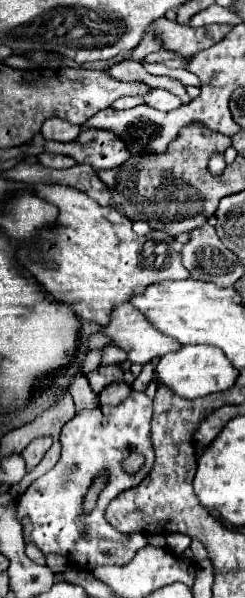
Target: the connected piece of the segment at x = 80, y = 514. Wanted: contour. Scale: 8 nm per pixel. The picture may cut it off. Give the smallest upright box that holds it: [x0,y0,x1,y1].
[16,391,154,571]

